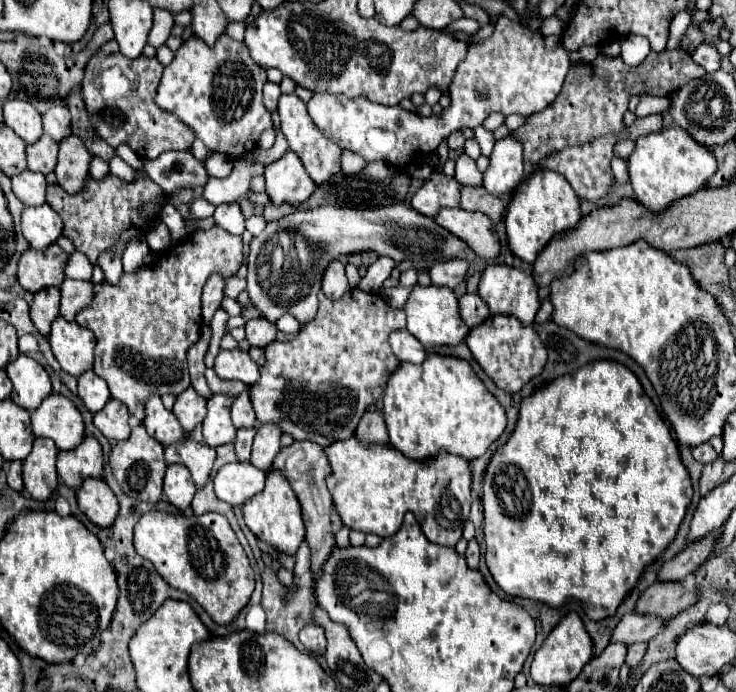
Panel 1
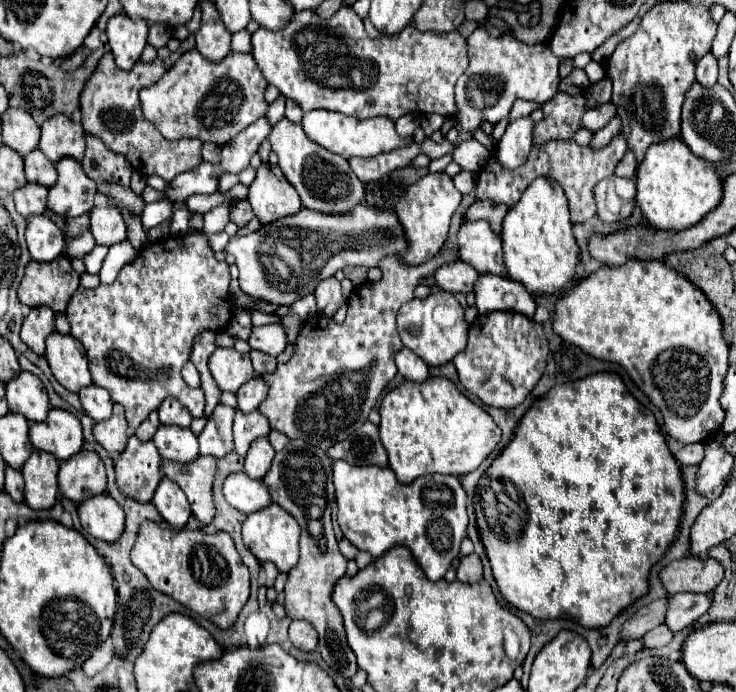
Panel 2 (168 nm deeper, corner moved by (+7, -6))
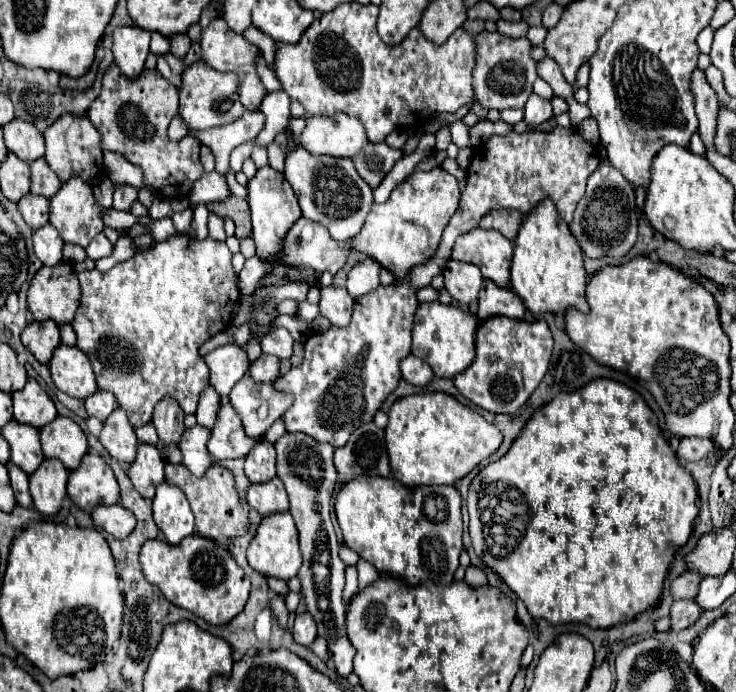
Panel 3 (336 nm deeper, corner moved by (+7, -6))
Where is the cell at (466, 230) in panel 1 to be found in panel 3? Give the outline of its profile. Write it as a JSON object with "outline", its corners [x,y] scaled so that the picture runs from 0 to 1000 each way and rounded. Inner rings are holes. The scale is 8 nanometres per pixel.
{"outline":[[[644,329],[620,347],[617,376],[641,379],[655,390],[658,402],[674,408],[677,413],[690,413],[696,350],[674,332]]]}

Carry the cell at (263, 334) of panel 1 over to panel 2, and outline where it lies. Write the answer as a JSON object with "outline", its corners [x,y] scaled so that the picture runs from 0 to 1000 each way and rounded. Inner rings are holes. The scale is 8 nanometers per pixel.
{"outline":[[[370,468],[370,471],[348,471],[342,477],[342,486],[337,491],[337,497],[345,506],[361,509],[367,514],[378,514],[380,509],[386,509],[386,503],[391,500],[391,488],[389,480],[380,468]]]}

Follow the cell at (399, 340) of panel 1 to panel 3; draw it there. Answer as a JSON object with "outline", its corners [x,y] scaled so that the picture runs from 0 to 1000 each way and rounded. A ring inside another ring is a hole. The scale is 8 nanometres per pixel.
{"outline":[[[560,512],[552,514],[543,523],[543,535],[546,535],[546,546],[552,552],[563,555],[563,558],[579,558],[587,549],[587,543],[590,543],[587,532],[576,520],[571,520],[571,517],[560,514]]]}

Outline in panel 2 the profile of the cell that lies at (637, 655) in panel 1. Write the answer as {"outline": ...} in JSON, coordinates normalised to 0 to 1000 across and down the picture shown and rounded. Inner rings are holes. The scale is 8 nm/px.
{"outline":[[[905,902],[891,905],[889,910],[878,913],[878,919],[875,919],[875,928],[878,928],[880,936],[899,936],[899,934],[905,934],[910,925],[913,925],[913,913],[908,910]]]}

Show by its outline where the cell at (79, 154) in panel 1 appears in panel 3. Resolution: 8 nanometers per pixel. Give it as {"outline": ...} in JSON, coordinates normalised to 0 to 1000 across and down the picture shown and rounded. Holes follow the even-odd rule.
{"outline":[[[95,254],[95,260],[87,263],[84,272],[68,286],[68,324],[82,335],[87,350],[101,350],[114,358],[141,329],[136,318],[136,306],[139,301],[130,295],[122,266],[109,260],[109,254]]]}

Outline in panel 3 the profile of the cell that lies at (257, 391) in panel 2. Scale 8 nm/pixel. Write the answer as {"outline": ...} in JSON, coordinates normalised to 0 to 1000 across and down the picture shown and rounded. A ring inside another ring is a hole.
{"outline":[[[356,512],[348,523],[340,526],[340,543],[351,555],[372,552],[378,546],[378,517]]]}

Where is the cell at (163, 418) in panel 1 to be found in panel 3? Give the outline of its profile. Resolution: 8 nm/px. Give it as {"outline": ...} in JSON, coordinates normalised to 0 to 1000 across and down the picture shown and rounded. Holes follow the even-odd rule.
{"outline":[[[266,613],[264,618],[253,618],[242,639],[242,647],[247,653],[247,671],[266,688],[274,688],[280,676],[288,671],[285,656],[280,650],[283,630],[285,630],[285,621]]]}

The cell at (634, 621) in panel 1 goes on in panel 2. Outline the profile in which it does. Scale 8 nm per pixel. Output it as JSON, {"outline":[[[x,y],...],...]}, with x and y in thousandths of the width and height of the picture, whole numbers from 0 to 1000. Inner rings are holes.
{"outline":[[[932,855],[932,858],[918,858],[913,861],[908,873],[908,887],[905,887],[905,902],[908,908],[918,916],[946,899],[962,879],[967,876],[967,855]]]}

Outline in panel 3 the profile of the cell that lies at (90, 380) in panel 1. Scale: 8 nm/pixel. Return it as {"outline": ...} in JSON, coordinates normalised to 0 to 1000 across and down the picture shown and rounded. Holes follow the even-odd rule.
{"outline":[[[133,564],[128,566],[125,572],[120,572],[114,578],[117,584],[117,595],[120,601],[130,601],[136,610],[144,610],[147,601],[155,595],[158,590],[158,575],[152,572],[152,566],[141,566],[141,564]]]}

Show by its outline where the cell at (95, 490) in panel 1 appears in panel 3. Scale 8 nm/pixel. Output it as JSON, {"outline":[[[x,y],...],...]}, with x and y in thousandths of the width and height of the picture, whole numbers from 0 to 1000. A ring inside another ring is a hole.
{"outline":[[[130,731],[125,737],[125,751],[133,763],[144,766],[155,777],[171,777],[185,763],[185,749],[179,740],[168,737],[168,731]]]}

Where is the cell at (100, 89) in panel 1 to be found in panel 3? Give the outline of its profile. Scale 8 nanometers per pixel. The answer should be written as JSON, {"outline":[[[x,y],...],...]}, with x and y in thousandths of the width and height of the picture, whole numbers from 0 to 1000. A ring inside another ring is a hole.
{"outline":[[[152,92],[139,113],[139,133],[122,150],[117,168],[130,182],[139,199],[139,220],[158,220],[190,240],[198,254],[198,269],[226,286],[250,286],[264,263],[277,251],[272,234],[272,202],[250,197],[245,205],[231,205],[226,185],[242,165],[242,130],[215,101],[196,101],[188,113],[174,113]]]}

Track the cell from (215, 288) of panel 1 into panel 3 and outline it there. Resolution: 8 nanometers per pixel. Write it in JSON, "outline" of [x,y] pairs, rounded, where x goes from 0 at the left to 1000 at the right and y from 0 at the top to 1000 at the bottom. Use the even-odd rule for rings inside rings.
{"outline":[[[284,556],[276,564],[274,572],[272,572],[272,584],[269,584],[269,595],[266,595],[269,613],[272,616],[280,616],[280,618],[288,618],[291,616],[291,607],[293,607],[296,590],[299,590],[299,572]]]}

